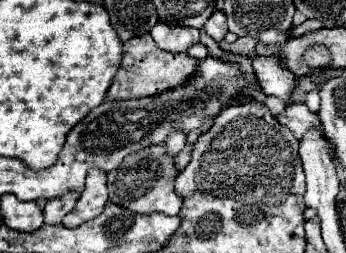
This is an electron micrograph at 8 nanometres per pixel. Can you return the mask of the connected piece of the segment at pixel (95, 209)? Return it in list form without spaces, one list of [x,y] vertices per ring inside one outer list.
[[[88,170],[86,176],[86,188],[74,206],[74,210],[64,218],[66,228],[76,228],[92,218],[96,218],[108,202],[108,188],[106,188],[106,174],[102,170]]]

